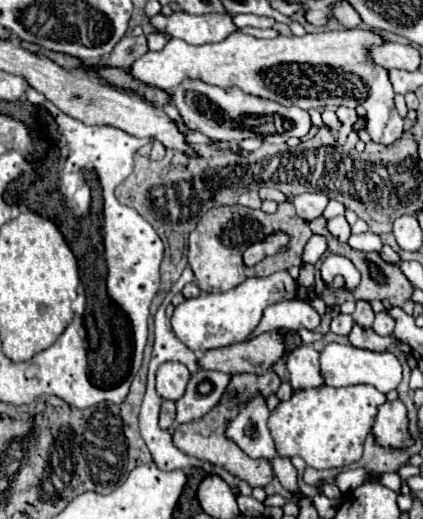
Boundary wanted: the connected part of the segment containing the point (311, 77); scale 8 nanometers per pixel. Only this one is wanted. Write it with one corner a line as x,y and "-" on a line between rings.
339,29
339,31
323,31
323,33
307,33
303,37
275,37
275,39
255,39
243,33
231,33
229,37
225,37
219,43
205,43
205,45
189,45
181,39
169,39
167,45
157,51
151,53
147,51
143,57
139,57
133,65
131,65
131,73
133,77
137,77
139,81
159,87
159,89
175,89
175,85
181,85
185,79
199,79
203,83
209,85
217,85
217,87
239,87
241,91
261,97
261,99
269,99
281,105
297,105
303,109
315,109
315,107
335,107
335,105
363,105
367,109
367,131
371,135
371,139
375,143
395,143
401,135
403,135
403,119
397,115
395,105
393,105
393,85
389,81
389,73
387,69
383,69
381,65
375,65
373,59
369,57
369,51
375,45
383,45
385,39
371,31
371,29

